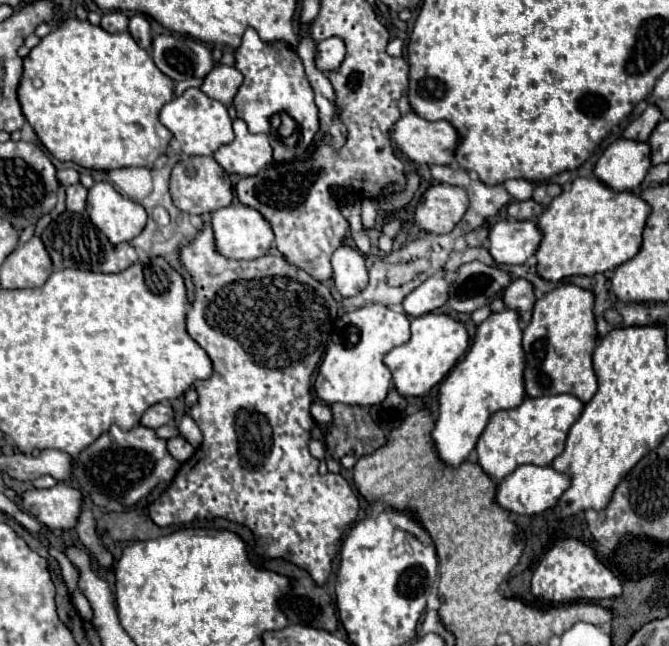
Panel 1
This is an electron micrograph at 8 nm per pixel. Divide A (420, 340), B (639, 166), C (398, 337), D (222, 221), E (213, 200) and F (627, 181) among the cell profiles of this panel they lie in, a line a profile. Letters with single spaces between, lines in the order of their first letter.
A
B F
C
D
E

